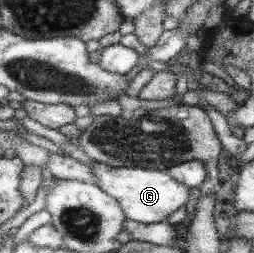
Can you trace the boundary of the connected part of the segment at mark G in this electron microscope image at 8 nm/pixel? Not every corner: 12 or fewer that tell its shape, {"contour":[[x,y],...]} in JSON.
{"contour":[[90,167],[125,219],[158,223],[189,187],[167,171]]}

